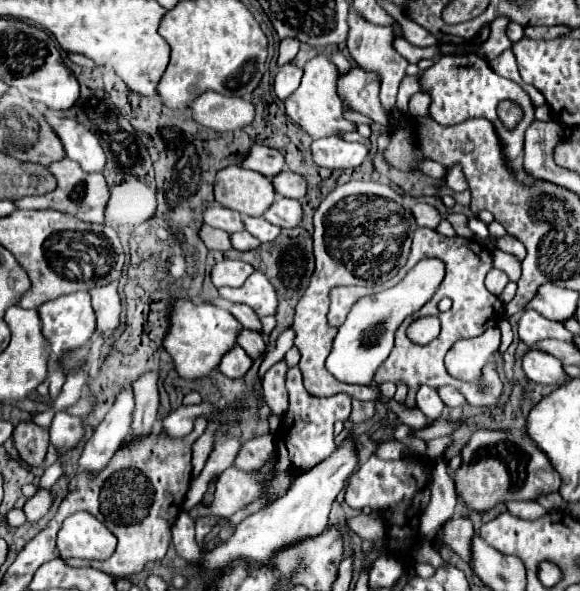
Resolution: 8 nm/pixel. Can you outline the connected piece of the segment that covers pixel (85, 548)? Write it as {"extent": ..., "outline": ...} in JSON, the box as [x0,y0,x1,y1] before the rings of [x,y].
{"extent":[57,513,117,560],"outline":[[[75,513],[67,517],[57,535],[57,551],[61,559],[106,560],[115,551],[115,545],[117,537],[91,513]]]}

